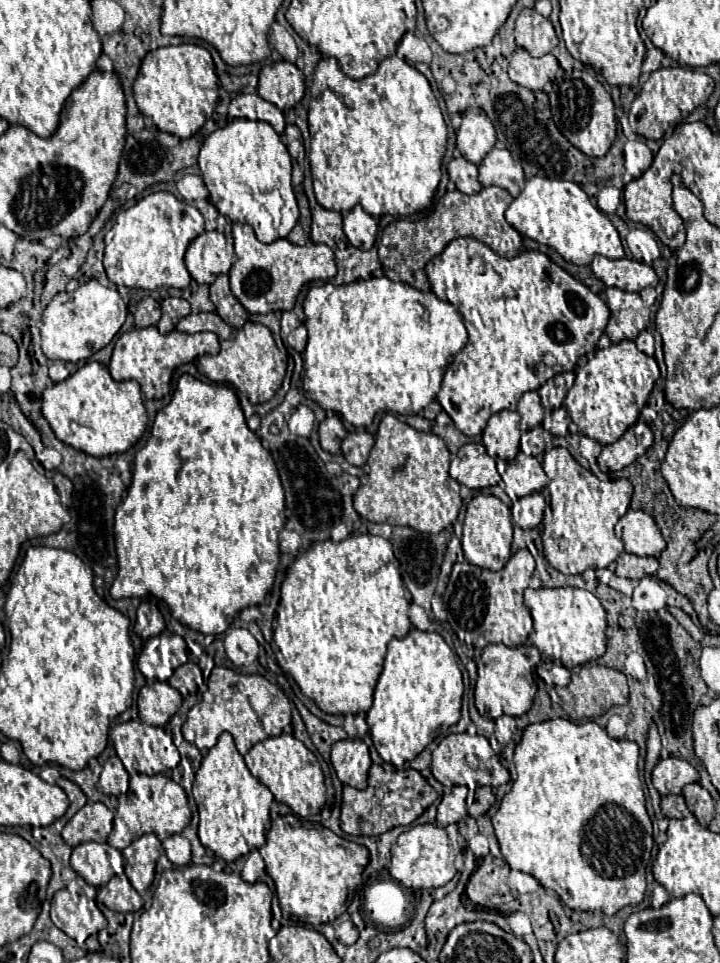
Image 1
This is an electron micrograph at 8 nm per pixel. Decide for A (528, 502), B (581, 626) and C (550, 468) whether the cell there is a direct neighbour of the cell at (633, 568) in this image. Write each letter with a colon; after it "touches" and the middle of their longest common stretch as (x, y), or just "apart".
A: apart
B: apart
C: touches (616, 558)

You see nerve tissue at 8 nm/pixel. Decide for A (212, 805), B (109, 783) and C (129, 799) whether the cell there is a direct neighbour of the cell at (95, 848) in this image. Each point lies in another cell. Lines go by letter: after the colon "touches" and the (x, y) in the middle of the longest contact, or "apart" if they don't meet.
A: apart
B: apart
C: touches (112, 846)

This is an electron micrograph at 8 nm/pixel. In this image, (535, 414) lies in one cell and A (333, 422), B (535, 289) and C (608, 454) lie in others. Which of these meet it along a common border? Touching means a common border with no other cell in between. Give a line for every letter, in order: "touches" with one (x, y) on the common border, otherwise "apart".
A: apart
B: touches (522, 395)
C: apart

